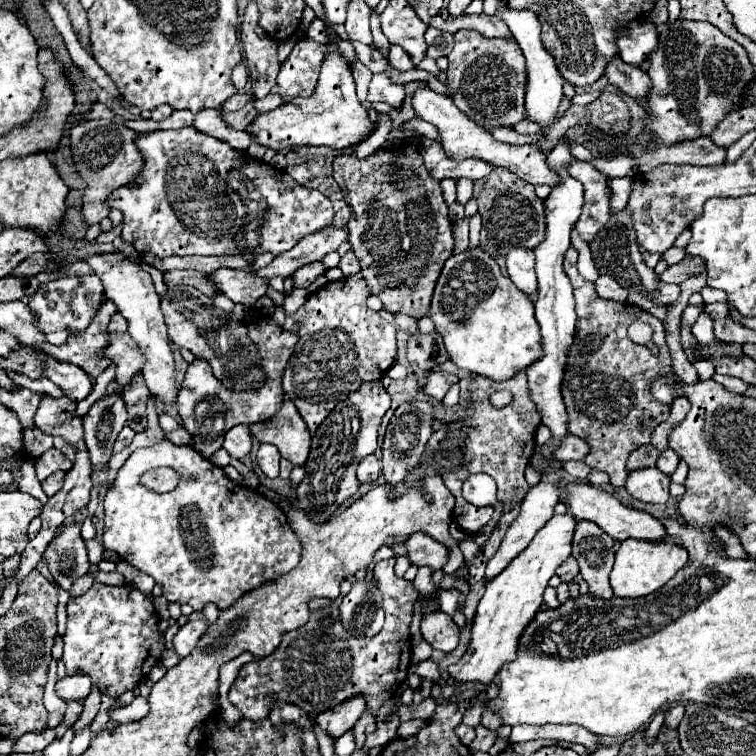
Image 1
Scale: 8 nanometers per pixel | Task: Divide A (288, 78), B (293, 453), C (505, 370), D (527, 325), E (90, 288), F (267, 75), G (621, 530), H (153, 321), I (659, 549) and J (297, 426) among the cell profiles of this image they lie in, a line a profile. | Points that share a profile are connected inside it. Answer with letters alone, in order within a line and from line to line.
A
B J
C D
E
F
G
H
I

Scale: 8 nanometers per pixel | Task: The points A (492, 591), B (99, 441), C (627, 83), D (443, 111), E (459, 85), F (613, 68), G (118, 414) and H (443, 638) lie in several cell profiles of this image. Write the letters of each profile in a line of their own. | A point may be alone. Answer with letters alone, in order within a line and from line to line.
A
B G
C F
D
E
H

